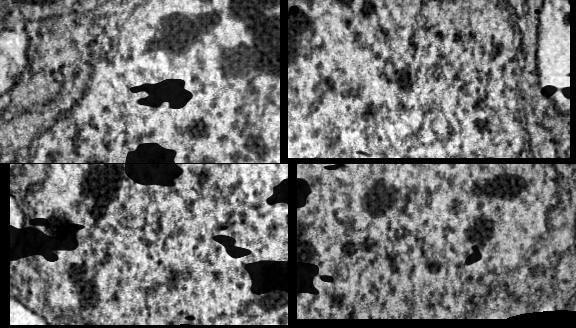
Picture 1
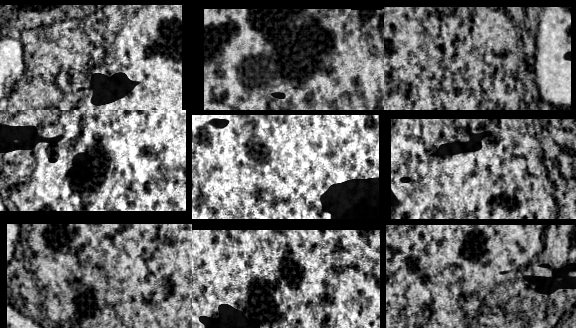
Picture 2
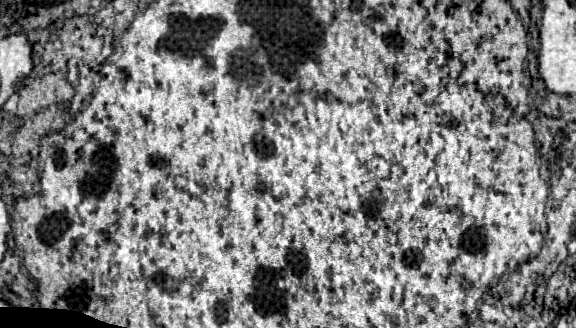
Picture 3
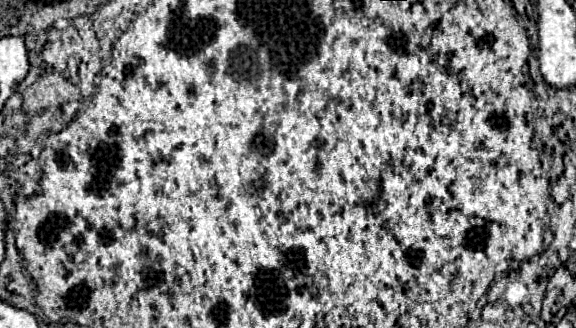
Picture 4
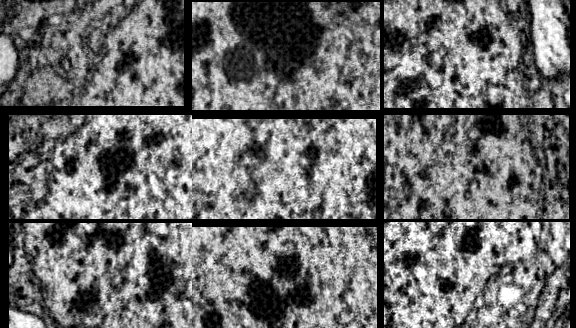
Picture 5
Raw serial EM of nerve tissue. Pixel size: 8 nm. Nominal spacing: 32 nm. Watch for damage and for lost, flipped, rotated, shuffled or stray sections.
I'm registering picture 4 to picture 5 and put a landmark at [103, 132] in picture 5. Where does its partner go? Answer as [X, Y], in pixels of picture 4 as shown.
[94, 127]

